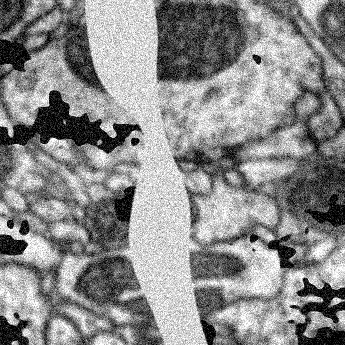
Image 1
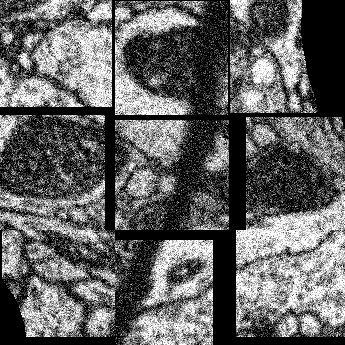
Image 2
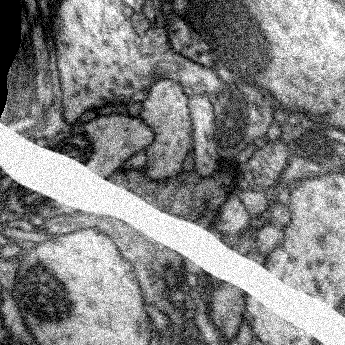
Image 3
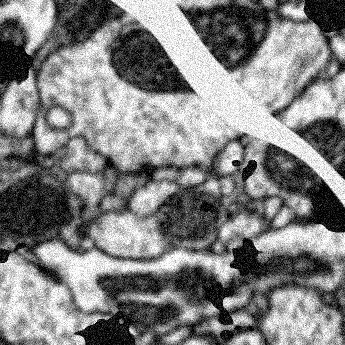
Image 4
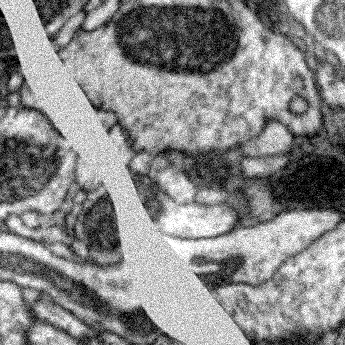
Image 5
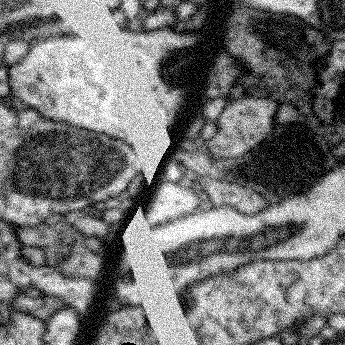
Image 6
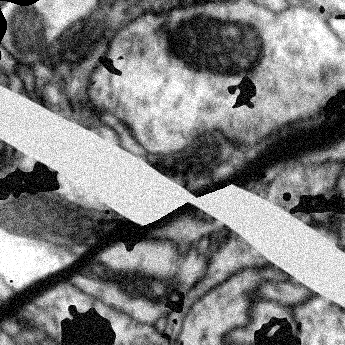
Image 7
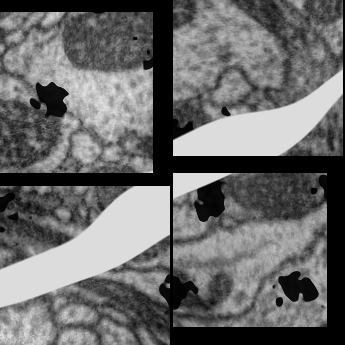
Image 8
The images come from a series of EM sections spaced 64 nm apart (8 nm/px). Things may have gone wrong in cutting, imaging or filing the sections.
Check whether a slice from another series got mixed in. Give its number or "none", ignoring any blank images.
3

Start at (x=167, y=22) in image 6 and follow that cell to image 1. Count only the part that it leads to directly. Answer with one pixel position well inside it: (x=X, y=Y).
(x=36, y=42)

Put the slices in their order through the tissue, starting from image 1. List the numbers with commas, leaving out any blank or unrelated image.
1, 4, 5, 8, 2, 7, 6

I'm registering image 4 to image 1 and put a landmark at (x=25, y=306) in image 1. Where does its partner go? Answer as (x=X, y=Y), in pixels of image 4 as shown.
(x=277, y=320)

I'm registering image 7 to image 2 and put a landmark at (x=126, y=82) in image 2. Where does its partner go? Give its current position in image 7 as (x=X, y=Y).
(x=272, y=67)

